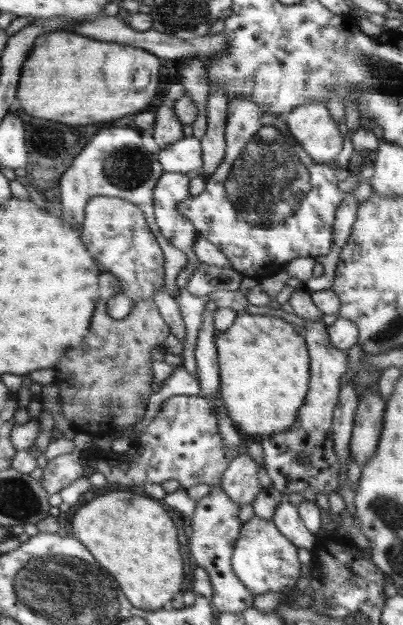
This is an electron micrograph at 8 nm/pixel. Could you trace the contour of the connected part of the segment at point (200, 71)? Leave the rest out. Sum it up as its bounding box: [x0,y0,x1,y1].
[180,57,210,139]

